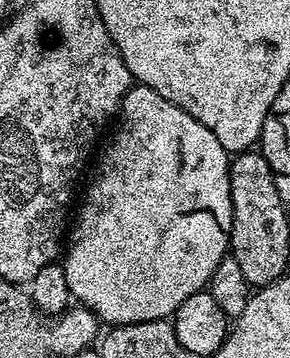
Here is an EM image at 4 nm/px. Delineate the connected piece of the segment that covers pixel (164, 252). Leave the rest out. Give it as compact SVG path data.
M139 83L133 84L132 88L126 91L126 95L120 104L118 122L120 126L112 137L112 142L104 149L100 158L95 158L91 166L92 178L84 189L84 198L79 198L78 208L74 213L74 225L76 230L71 230L72 246L67 246L62 257L62 264L66 271L66 287L73 302L79 303L83 308L89 309L96 316L97 321L108 327L118 325L133 325L136 321L162 321L171 318L176 309L190 299L190 295L201 292L207 286L208 280L214 275L214 267L229 252L228 232L232 229L232 200L230 199L230 175L228 167L230 154L214 139L212 132L198 119L186 115L182 107L170 103L170 99L162 99L158 91Z

